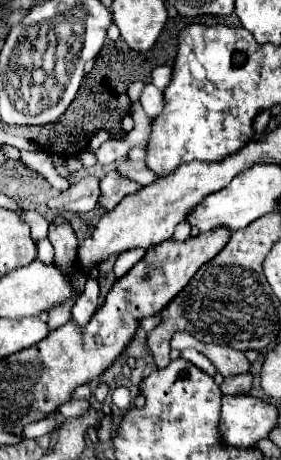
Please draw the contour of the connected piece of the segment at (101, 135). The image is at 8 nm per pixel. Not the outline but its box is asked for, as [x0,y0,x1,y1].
[88,129,111,153]

